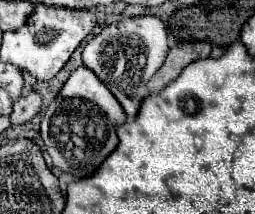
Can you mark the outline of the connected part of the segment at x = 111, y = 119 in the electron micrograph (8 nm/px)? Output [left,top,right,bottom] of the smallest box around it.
[40,67,126,179]

